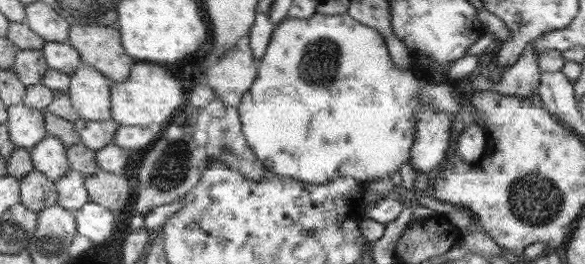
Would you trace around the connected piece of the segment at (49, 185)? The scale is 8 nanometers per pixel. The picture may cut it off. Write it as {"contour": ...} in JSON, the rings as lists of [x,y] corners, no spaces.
{"contour":[[[32,170],[21,178],[19,186],[19,203],[32,211],[39,212],[45,207],[57,204],[58,191],[55,182],[38,170]]]}

